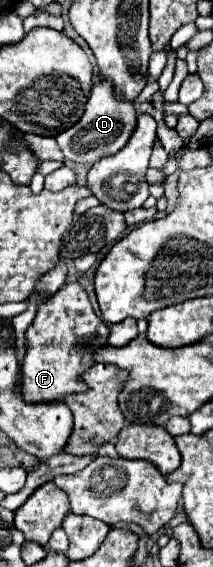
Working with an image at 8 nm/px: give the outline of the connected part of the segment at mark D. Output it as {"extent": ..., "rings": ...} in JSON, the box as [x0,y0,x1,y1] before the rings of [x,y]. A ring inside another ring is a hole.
{"extent":[56,78,160,164],"rings":[[[98,78],[94,88],[92,88],[92,94],[86,102],[86,110],[84,110],[82,118],[72,128],[68,128],[68,130],[64,130],[56,136],[56,142],[62,148],[64,158],[72,160],[72,162],[82,162],[82,164],[94,164],[100,158],[116,154],[122,146],[126,146],[126,142],[128,142],[128,138],[134,130],[134,124],[136,124],[136,112],[134,110],[136,110],[136,106],[142,104],[144,100],[148,100],[158,90],[160,90],[158,82],[150,82],[134,102],[116,100],[116,96],[112,92],[112,84]]]}

